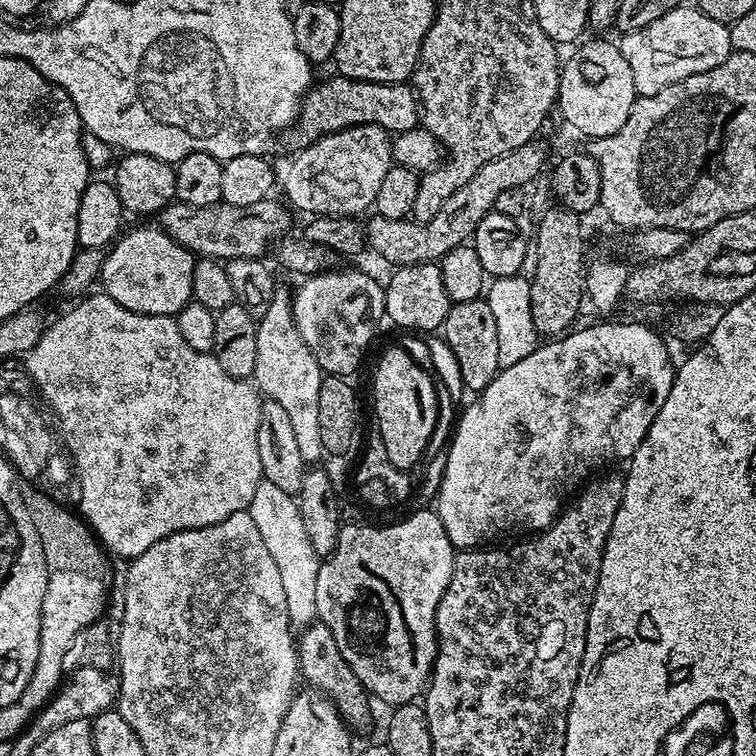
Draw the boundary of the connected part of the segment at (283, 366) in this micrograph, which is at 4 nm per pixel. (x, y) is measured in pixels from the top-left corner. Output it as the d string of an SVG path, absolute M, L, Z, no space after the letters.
M284 286L277 287L270 306L266 306L266 314L258 317L256 329L258 354L251 379L267 399L278 402L278 406L286 410L305 465L319 465L320 459L325 459L326 456L322 442L322 425L318 423L318 390L322 386L325 373L318 358L314 358L310 346L302 342L302 334L298 334L298 326L292 317L292 296Z

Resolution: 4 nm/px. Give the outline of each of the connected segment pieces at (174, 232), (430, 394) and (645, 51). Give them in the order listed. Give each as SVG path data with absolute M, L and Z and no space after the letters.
M275 198L254 202L250 206L230 206L223 202L214 206L186 206L173 202L158 213L158 227L197 258L221 262L243 256L260 258L292 224L288 217L289 209L281 204Z
M388 348L381 354L372 376L372 408L376 411L374 427L382 434L382 442L386 442L390 462L405 470L412 470L423 458L436 432L437 385L425 372L416 365L410 353L400 348Z
M696 6L670 10L670 14L662 14L658 22L650 22L646 30L623 33L618 43L622 58L630 62L637 93L642 96L658 94L658 90L666 90L666 86L682 82L682 78L690 78L690 74L714 70L714 66L722 66L722 62L726 62L733 52L729 25L714 22L714 18Z

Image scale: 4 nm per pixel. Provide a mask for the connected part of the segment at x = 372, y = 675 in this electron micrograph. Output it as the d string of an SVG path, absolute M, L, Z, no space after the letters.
M429 510L385 528L345 523L335 552L321 563L316 595L319 623L330 626L342 658L354 670L364 691L387 706L411 704L423 697L436 661L436 607L446 594L446 586L450 586L455 561L452 538L446 534L443 520Z

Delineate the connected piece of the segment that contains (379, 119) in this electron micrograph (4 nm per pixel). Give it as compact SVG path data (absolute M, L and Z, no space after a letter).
M332 74L329 80L313 83L300 101L300 110L296 113L296 122L290 129L292 140L297 149L328 136L331 132L341 132L363 124L378 124L388 133L405 132L421 123L420 99L416 97L415 87L411 83L383 84L352 80L348 76Z

